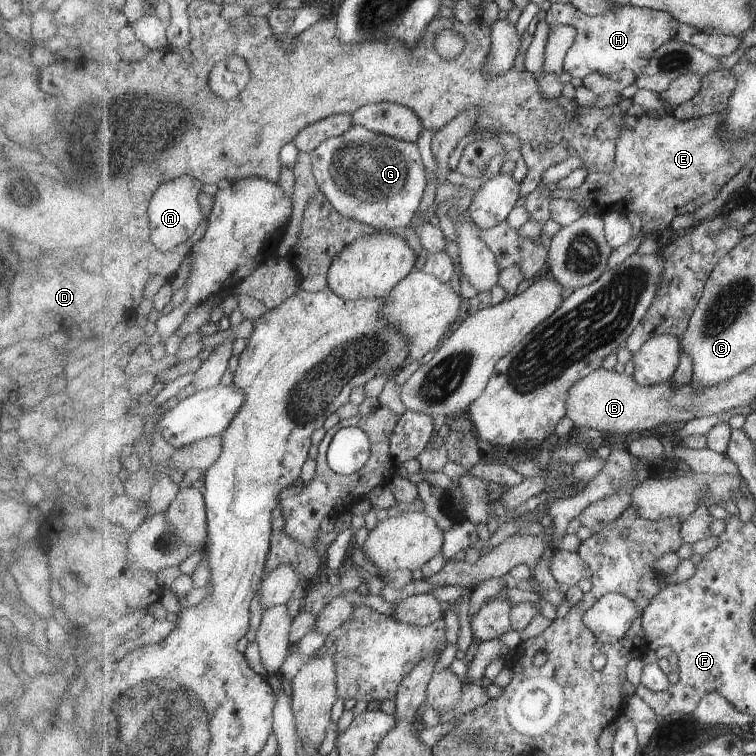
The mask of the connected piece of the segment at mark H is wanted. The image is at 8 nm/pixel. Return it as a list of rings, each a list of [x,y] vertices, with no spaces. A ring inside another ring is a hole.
[[[571,2],[553,3],[547,11],[546,20],[551,26],[571,25],[577,30],[575,44],[571,46],[564,60],[564,70],[579,79],[584,79],[591,73],[611,76],[627,69],[633,70],[639,76],[647,68],[655,50],[673,39],[696,46],[715,58],[731,56],[742,41],[733,35],[709,34],[697,27],[679,22],[665,11],[629,5],[614,6],[601,16],[589,16]]]

